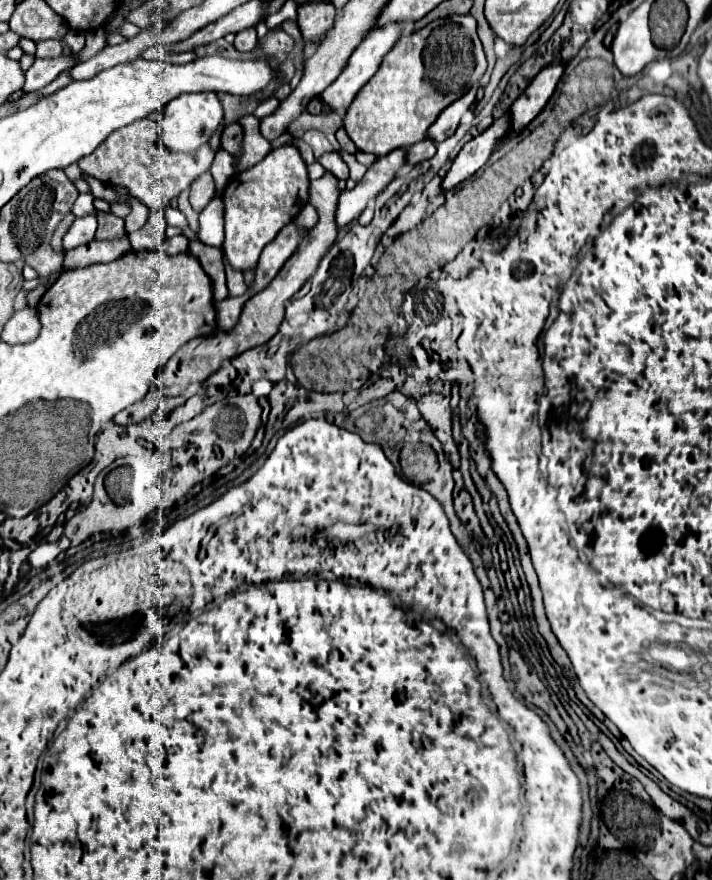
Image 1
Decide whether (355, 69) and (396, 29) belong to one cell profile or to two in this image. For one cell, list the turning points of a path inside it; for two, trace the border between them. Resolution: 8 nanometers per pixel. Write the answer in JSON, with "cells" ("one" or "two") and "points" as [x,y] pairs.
{"cells":"one","points":[[367,48]]}

